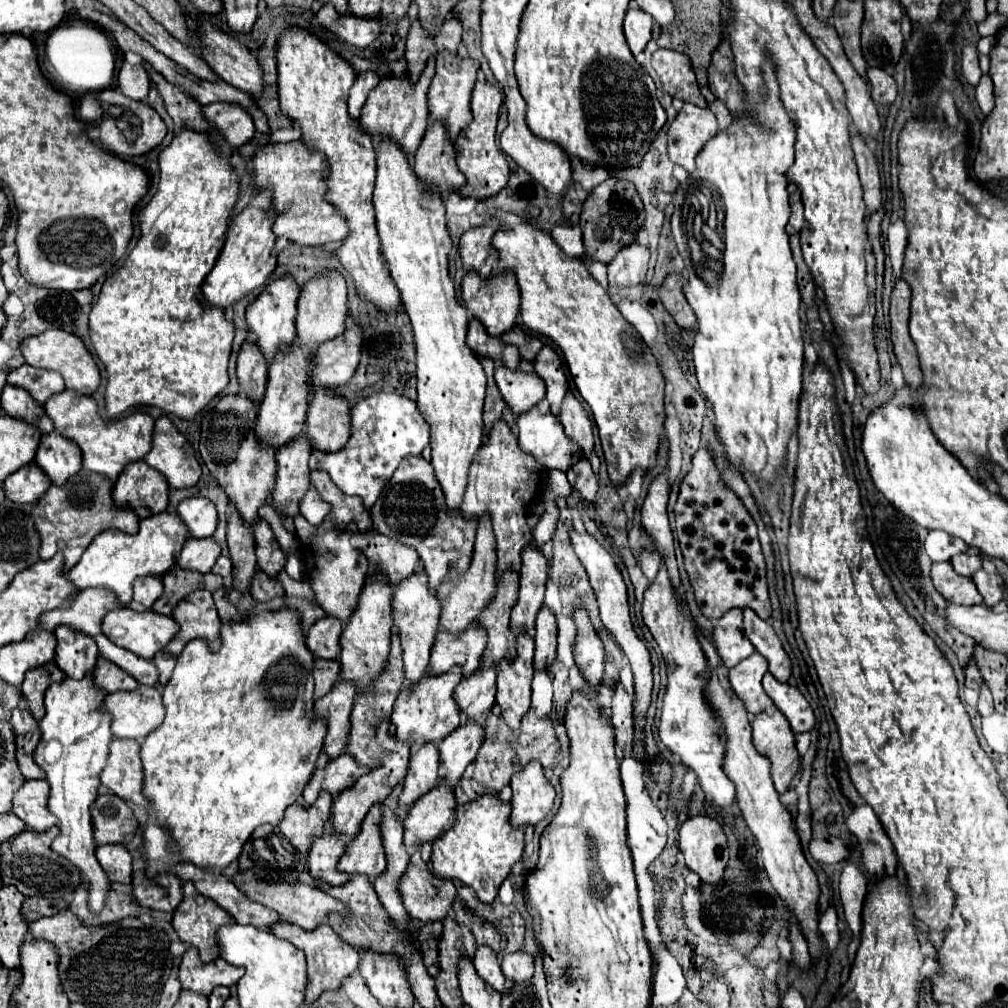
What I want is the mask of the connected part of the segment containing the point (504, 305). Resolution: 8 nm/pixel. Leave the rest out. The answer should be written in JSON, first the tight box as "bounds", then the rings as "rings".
{"bounds":[462,271,520,337],"rings":[[[510,271],[506,275],[492,275],[488,279],[478,279],[478,275],[464,275],[462,279],[462,301],[464,307],[468,309],[472,319],[478,319],[486,333],[490,337],[502,337],[506,331],[510,331],[516,323],[516,317],[520,313],[520,291],[516,285],[514,275],[510,275]]]}

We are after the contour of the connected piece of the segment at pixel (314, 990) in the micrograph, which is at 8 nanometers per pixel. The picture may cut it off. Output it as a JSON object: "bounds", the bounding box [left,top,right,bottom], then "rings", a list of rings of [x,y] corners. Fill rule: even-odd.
{"bounds":[270,923,360,1003],"rings":[[[278,923],[270,931],[278,933],[280,939],[290,941],[294,947],[298,947],[298,949],[304,951],[304,955],[308,959],[306,1003],[312,1003],[314,999],[318,999],[318,995],[322,991],[326,991],[326,989],[340,989],[342,983],[344,983],[344,979],[350,977],[352,973],[356,973],[358,967],[360,967],[360,955],[358,955],[358,951],[354,951],[354,947],[342,943],[328,923],[322,923],[322,927],[316,927],[314,931],[304,931],[298,925],[290,925],[290,923]]]}

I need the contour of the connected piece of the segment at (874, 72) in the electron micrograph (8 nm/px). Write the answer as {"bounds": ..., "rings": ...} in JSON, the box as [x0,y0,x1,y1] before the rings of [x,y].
{"bounds":[868,69,898,105],"rings":[[[868,69],[868,83],[870,83],[870,91],[872,91],[872,99],[876,103],[882,105],[892,105],[896,95],[898,95],[898,87],[892,75],[888,75],[882,69]]]}

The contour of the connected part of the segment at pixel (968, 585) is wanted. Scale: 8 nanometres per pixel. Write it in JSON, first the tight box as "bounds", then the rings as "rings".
{"bounds":[932,563,982,605],"rings":[[[934,563],[932,565],[932,581],[934,581],[934,587],[950,603],[956,603],[956,605],[982,605],[982,595],[974,587],[974,581],[970,577],[958,575],[950,567],[950,563]]]}

